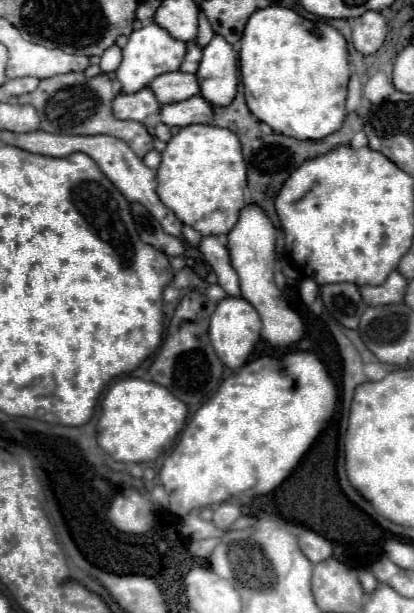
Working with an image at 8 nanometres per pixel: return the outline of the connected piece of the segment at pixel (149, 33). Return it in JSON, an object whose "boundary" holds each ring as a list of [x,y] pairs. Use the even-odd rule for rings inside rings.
{"boundary":[[[156,22],[146,24],[140,30],[134,30],[128,36],[128,44],[122,48],[122,62],[116,70],[116,78],[122,84],[122,90],[126,94],[138,92],[142,88],[146,88],[156,76],[166,74],[166,72],[174,72],[180,68],[182,60],[186,54],[186,44],[180,40],[174,40],[164,28],[160,28]]]}

